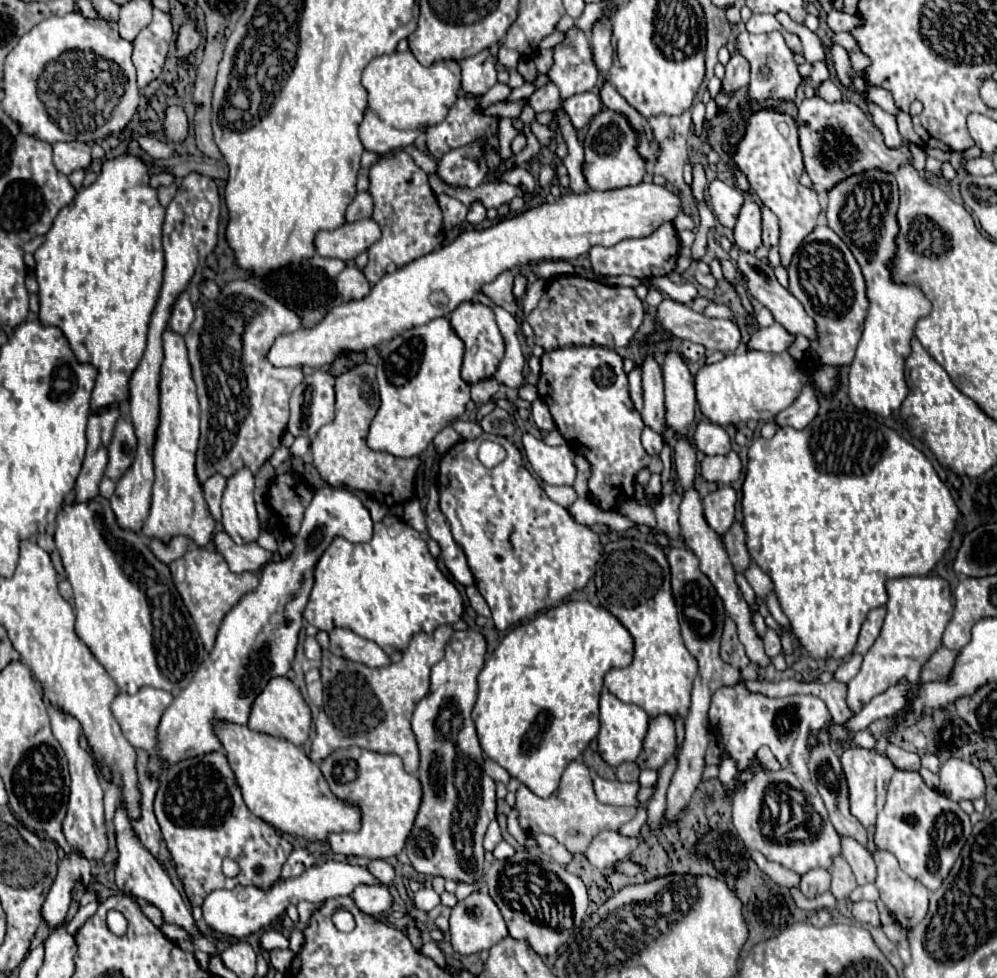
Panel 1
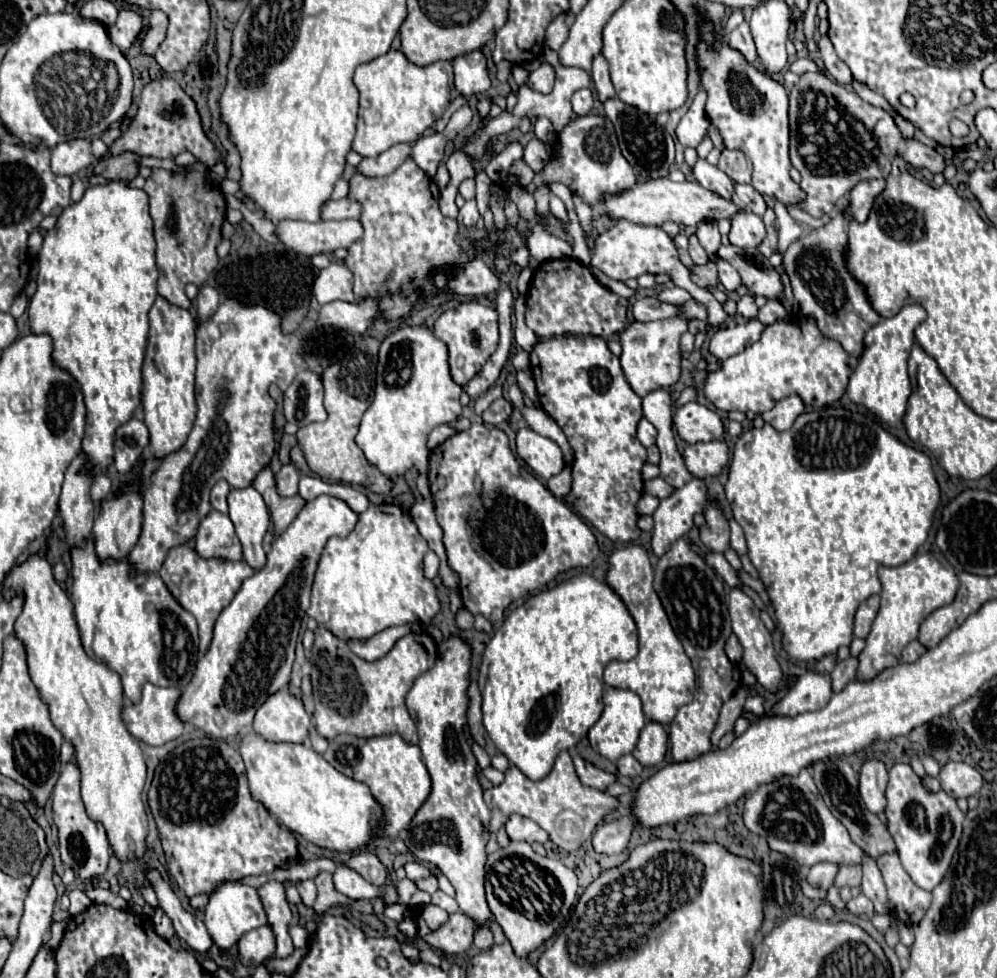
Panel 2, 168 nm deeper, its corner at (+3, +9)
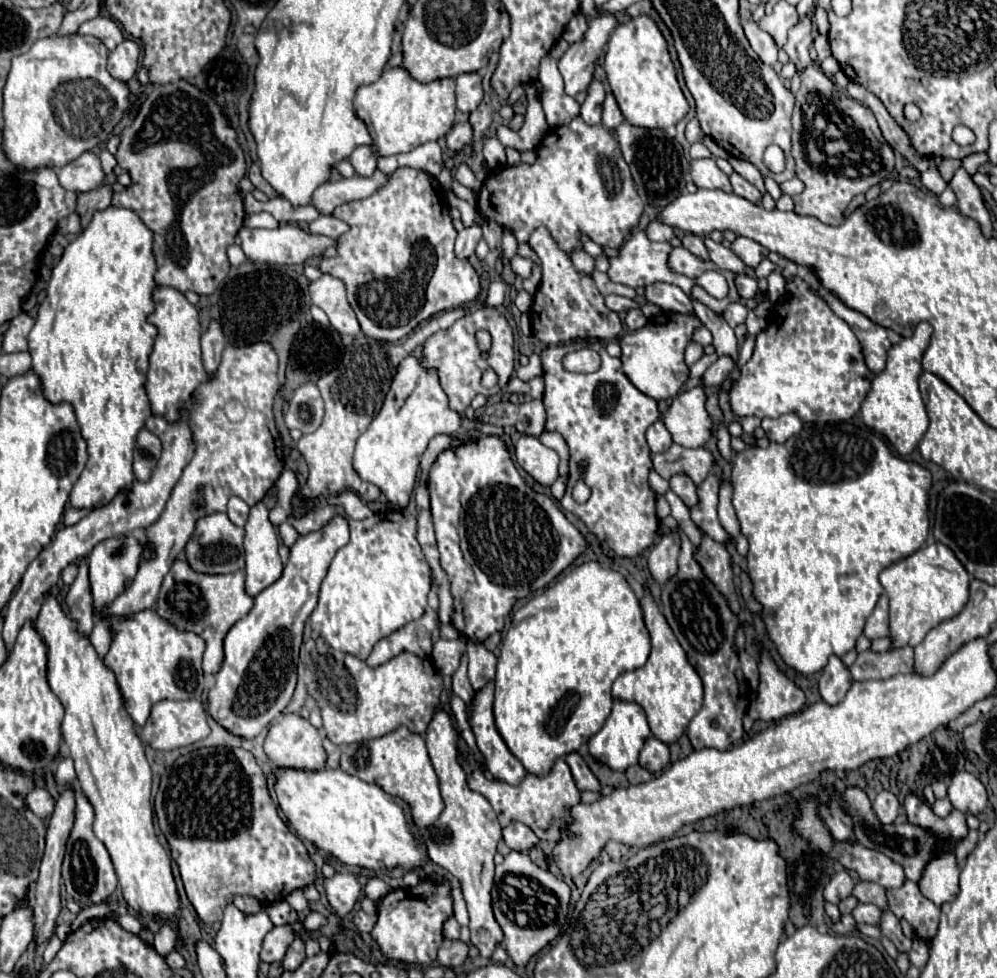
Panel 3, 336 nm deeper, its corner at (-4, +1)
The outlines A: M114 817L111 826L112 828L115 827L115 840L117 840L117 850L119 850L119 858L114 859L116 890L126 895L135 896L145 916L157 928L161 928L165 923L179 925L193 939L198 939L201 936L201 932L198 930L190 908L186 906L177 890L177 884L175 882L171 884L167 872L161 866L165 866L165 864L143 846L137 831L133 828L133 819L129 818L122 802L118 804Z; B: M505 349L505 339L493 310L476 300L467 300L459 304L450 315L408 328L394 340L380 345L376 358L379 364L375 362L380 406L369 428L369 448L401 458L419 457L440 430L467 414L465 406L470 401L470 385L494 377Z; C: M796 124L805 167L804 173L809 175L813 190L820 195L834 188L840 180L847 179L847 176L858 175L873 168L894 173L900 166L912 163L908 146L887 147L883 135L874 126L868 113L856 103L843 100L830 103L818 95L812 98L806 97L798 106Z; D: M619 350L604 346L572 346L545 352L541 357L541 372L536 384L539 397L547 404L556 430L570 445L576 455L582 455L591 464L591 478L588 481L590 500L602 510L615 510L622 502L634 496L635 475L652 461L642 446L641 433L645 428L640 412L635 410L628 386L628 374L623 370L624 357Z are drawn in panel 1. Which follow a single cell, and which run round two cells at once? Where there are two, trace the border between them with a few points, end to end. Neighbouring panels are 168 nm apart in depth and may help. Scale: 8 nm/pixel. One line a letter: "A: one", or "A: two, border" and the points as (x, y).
A: two, border (137, 899), (145, 899), (152, 903), (160, 911), (166, 922)
B: two, border (448, 315), (447, 317), (452, 329), (464, 345), (460, 375), (470, 384)
C: one
D: one

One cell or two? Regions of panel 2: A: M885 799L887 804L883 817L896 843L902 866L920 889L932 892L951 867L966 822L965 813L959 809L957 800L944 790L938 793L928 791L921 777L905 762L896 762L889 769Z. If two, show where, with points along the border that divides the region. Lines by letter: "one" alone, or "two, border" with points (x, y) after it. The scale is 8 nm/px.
A: one

